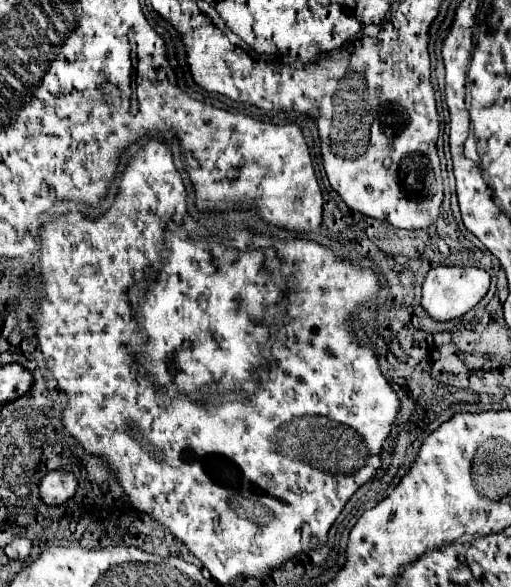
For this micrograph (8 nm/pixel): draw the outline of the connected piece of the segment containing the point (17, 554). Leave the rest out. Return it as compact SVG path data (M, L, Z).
M15 538L11 544L5 546L5 554L11 560L25 560L31 552L31 540L27 538Z

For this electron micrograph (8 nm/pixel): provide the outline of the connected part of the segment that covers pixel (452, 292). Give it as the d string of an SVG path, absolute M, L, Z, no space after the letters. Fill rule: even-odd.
M457 266L431 268L423 282L421 306L431 318L447 322L467 314L473 306L477 306L483 300L487 290L489 290L489 274L481 268L457 268Z

